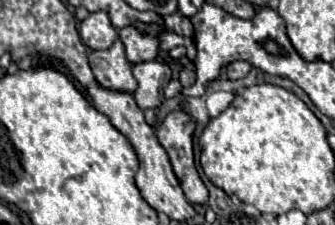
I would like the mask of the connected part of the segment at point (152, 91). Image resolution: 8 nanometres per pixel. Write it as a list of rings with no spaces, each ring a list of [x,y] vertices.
[[[145,61],[133,65],[133,75],[137,79],[135,101],[141,109],[157,109],[163,103],[163,89],[171,81],[171,69],[161,61]]]

